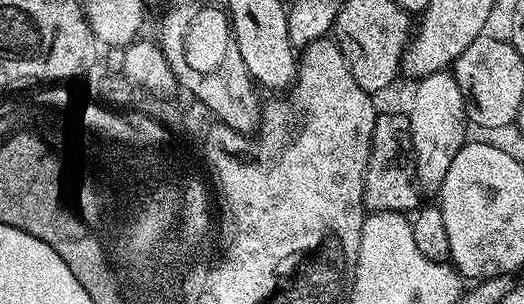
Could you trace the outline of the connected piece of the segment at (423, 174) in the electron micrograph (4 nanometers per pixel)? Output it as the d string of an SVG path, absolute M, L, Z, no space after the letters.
M450 70L438 71L414 84L415 96L411 99L411 146L415 157L415 178L424 192L438 192L453 157L468 142L469 120L463 108L461 89Z

